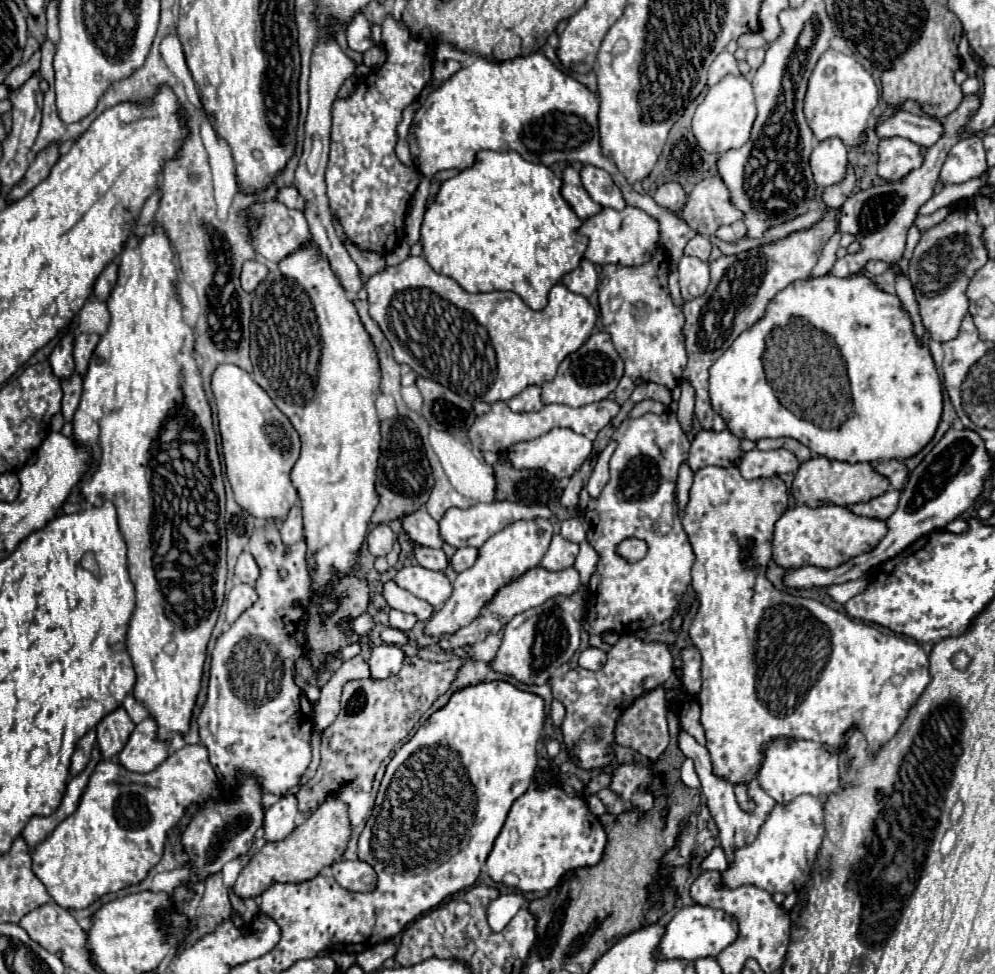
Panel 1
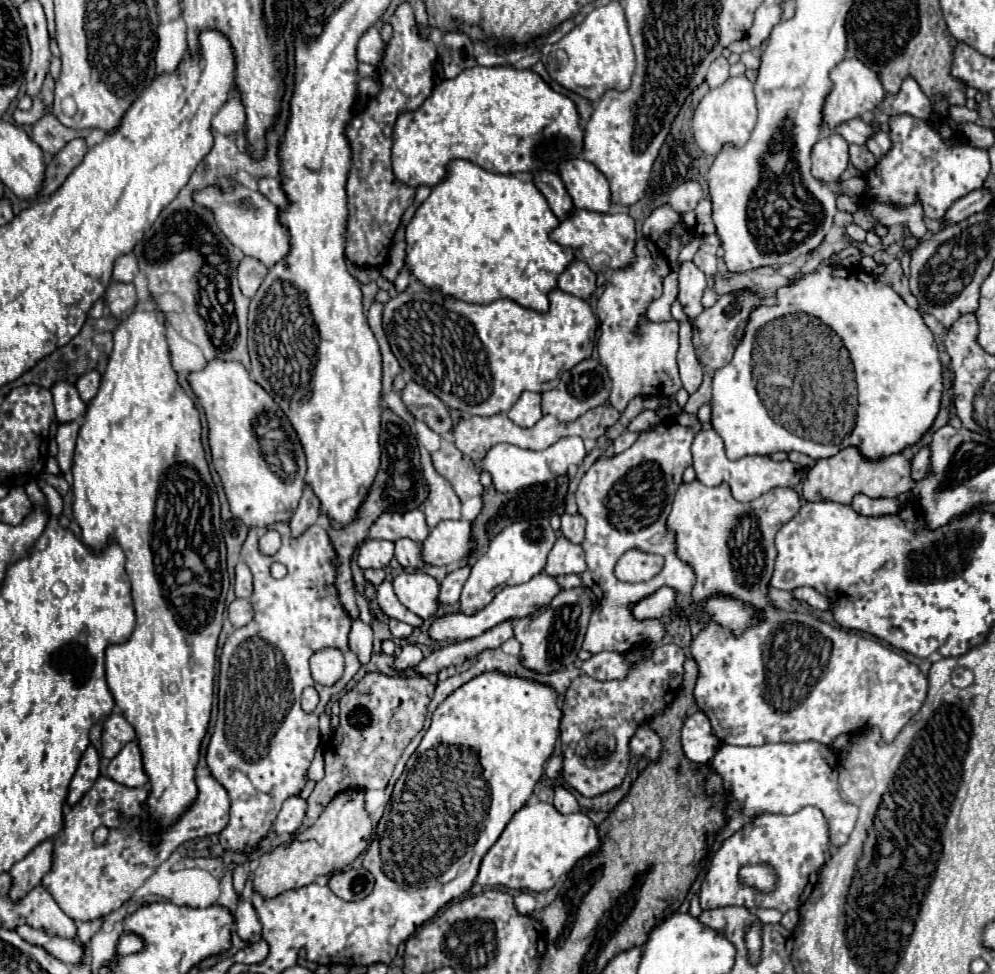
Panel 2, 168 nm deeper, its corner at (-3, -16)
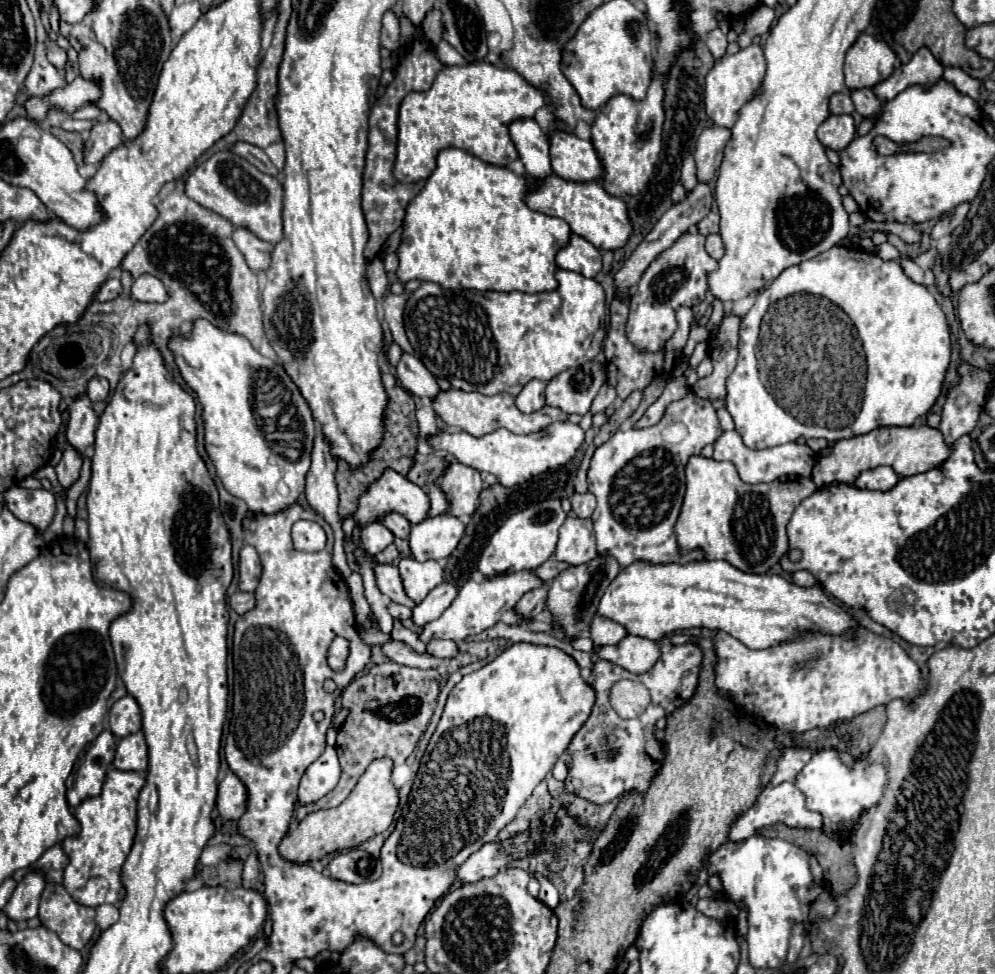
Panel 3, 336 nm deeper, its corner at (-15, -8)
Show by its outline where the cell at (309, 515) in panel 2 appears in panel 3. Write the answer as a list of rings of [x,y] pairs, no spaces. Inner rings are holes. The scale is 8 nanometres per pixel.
[[[316,430],[316,438],[314,438],[314,446],[312,446],[312,464],[310,470],[306,474],[306,498],[310,502],[310,506],[324,516],[324,520],[331,525],[334,534],[334,546],[332,551],[332,562],[334,567],[340,572],[343,578],[347,578],[352,573],[348,566],[346,554],[344,551],[344,532],[342,523],[338,515],[338,490],[336,490],[336,482],[334,482],[334,474],[336,474],[336,458],[330,452],[330,444],[326,440],[326,436]]]

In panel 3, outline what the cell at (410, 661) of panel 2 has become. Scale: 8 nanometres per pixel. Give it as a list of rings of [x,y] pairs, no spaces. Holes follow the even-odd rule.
[[[432,640],[428,644],[428,654],[436,658],[454,658],[458,654],[458,646],[454,640]]]

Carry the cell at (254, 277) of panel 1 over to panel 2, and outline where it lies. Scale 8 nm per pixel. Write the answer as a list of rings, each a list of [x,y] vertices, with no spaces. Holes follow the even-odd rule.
[[[244,258],[238,268],[238,282],[240,282],[242,294],[252,298],[256,294],[256,290],[260,288],[260,284],[264,282],[266,274],[268,274],[268,268],[264,264],[260,264],[258,260],[252,260],[252,258]]]

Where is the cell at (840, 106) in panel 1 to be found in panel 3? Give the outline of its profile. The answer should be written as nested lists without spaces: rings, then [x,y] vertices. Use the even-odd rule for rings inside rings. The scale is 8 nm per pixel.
[[[862,32],[846,52],[846,86],[850,90],[872,88],[872,84],[890,76],[892,68],[896,68],[896,54],[892,48],[884,40],[876,40],[872,34]]]

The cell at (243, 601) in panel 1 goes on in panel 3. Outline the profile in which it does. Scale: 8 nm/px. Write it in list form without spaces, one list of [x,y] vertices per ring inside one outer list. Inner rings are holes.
[[[236,592],[236,594],[232,594],[230,596],[230,608],[236,612],[236,614],[246,614],[248,610],[252,610],[254,608],[254,604],[256,604],[256,598],[254,598],[254,594],[248,594],[248,592]]]

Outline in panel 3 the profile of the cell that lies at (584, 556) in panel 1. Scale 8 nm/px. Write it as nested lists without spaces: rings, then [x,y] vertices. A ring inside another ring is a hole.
[[[546,560],[544,564],[540,564],[536,570],[532,570],[540,580],[544,580],[544,582],[552,582],[556,576],[558,576],[558,572],[560,570],[564,570],[564,568],[568,568],[568,564],[564,564],[564,562],[558,562],[558,560]]]

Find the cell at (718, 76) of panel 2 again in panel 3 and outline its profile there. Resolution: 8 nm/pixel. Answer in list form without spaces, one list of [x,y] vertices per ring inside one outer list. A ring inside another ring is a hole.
[[[714,28],[712,32],[708,32],[706,36],[706,46],[708,50],[712,52],[714,58],[722,58],[726,54],[726,46],[728,46],[728,40],[726,40],[726,34],[720,30],[720,28]]]

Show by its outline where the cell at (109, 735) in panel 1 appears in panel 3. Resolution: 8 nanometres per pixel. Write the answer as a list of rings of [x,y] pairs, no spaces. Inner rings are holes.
[[[126,694],[124,698],[116,700],[110,708],[110,730],[116,738],[124,738],[132,732],[138,732],[142,726],[142,716],[138,702]]]

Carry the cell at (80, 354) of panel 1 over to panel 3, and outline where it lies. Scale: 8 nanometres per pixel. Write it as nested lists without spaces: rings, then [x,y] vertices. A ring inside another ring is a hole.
[[[94,378],[90,380],[88,384],[88,398],[92,400],[92,404],[96,402],[102,402],[108,398],[108,392],[110,392],[110,386],[108,386],[108,380],[102,380],[102,378]]]

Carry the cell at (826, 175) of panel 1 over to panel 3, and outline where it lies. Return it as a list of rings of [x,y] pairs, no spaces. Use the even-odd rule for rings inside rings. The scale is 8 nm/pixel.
[[[830,114],[818,128],[818,140],[832,150],[846,148],[854,136],[856,126],[850,114]]]

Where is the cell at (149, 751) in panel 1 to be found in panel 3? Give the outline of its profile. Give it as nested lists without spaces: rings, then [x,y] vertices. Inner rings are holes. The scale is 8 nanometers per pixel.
[[[142,732],[130,734],[118,742],[118,750],[112,762],[118,770],[144,772],[148,768],[148,746]]]

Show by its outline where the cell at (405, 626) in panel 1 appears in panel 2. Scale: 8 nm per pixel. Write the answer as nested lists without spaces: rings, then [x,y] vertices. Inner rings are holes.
[[[390,620],[390,632],[394,638],[410,638],[412,636],[412,626],[400,622],[400,620]]]

